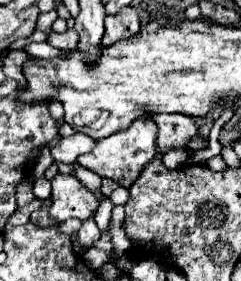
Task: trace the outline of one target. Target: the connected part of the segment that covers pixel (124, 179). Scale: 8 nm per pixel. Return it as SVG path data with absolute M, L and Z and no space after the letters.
M140 116L136 118L136 122L132 122L132 126L128 130L122 130L120 134L112 134L112 138L104 138L104 140L96 140L96 146L90 154L78 156L76 162L88 170L92 170L94 174L102 176L102 178L110 178L114 182L118 182L124 188L130 188L134 184L134 180L140 176L142 168L154 158L156 154L156 124L152 120L152 116Z

